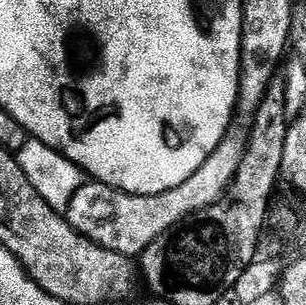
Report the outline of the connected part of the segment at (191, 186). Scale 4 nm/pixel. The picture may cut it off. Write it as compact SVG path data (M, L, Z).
M230 127L223 142L219 142L207 162L203 162L203 166L199 166L199 170L195 170L195 174L187 178L187 182L163 194L140 196L121 192L106 184L85 182L70 200L67 211L69 225L107 250L115 250L130 258L140 257L160 236L168 236L188 216L211 207L215 201L226 195L227 189L237 176L245 150L246 129L237 127Z

